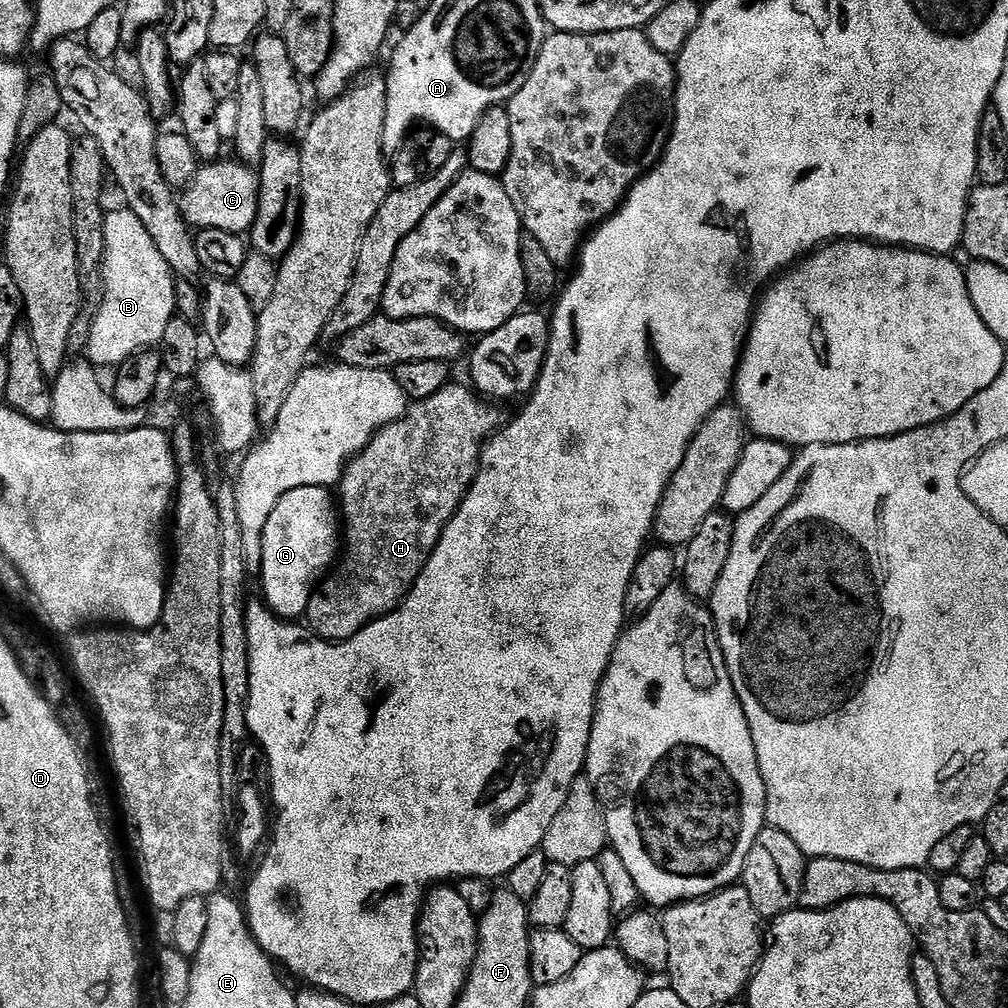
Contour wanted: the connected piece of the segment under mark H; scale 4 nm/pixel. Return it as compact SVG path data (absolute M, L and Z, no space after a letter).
M450 382L438 390L438 394L409 403L408 413L403 418L384 425L375 438L349 460L338 485L338 508L342 513L346 551L342 562L335 565L331 575L312 593L306 613L306 620L312 623L316 631L313 633L319 639L329 642L349 640L365 626L388 616L404 603L450 518L454 518L474 482L484 441L501 427L502 419L496 408L499 407L481 398L471 387L463 388Z

